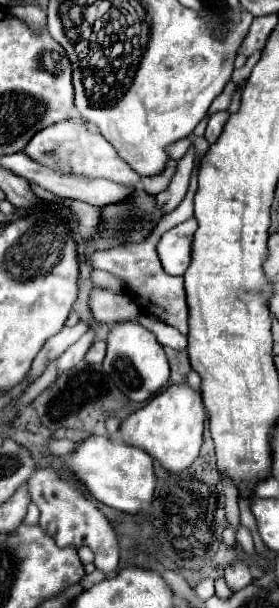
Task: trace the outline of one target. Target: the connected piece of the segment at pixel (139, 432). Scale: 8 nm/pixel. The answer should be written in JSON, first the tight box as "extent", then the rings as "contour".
{"extent":[120,385,206,473],"contour":[[[172,385],[166,391],[158,393],[150,403],[142,409],[134,411],[120,423],[120,437],[126,445],[138,447],[146,451],[152,459],[156,459],[166,471],[180,473],[188,469],[198,457],[202,445],[206,411],[202,405],[202,397],[198,391],[184,385]]]}

